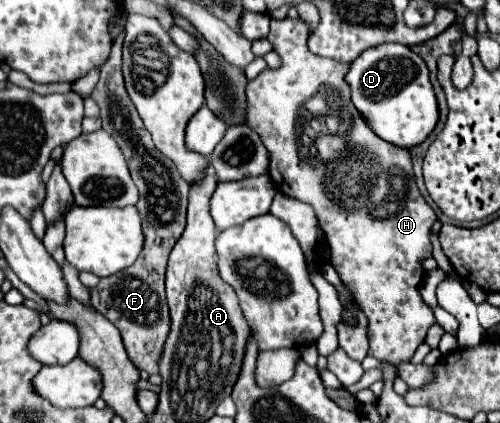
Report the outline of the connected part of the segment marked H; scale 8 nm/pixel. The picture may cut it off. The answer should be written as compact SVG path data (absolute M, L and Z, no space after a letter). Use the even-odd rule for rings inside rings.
M295 18L285 20L271 20L271 32L267 40L273 44L273 52L281 56L279 68L265 68L255 80L247 84L247 126L255 130L265 148L269 150L269 176L275 182L275 188L283 194L311 204L317 220L325 232L333 268L337 270L343 284L353 292L355 302L365 312L369 324L369 356L379 360L399 364L403 360L411 360L417 346L425 342L429 326L435 322L431 308L423 302L419 294L419 284L425 276L421 268L421 260L431 256L431 242L429 242L429 228L437 220L433 208L421 196L411 166L411 154L405 148L397 148L381 138L377 138L363 116L355 110L349 98L349 86L343 80L347 74L349 64L341 64L331 58L323 58L313 54L307 48L307 26ZM319 90L337 90L343 102L345 112L351 118L351 132L339 136L321 136L315 140L317 156L305 160L299 156L299 134L297 134L297 114L305 106L309 98L313 98Z

